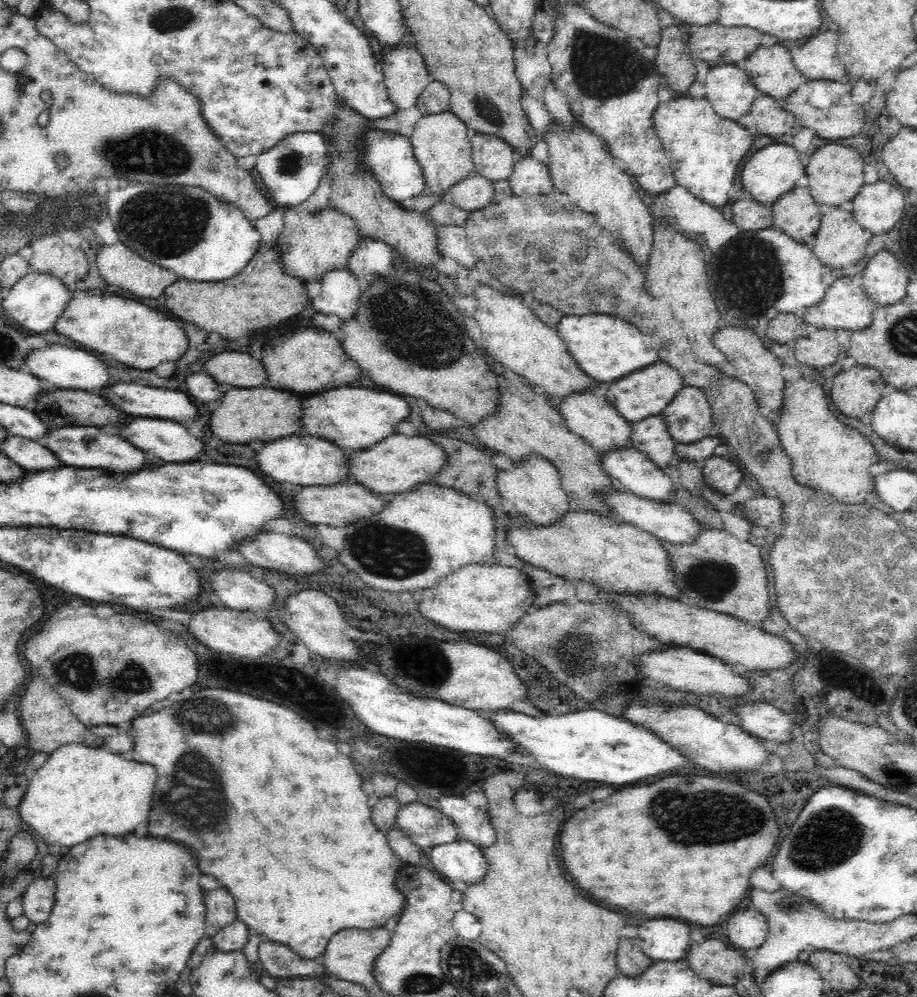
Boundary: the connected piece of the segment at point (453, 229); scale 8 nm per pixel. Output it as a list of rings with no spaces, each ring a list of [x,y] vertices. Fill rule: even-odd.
[[[440,224],[435,226],[436,244],[441,256],[453,258],[460,267],[474,268],[477,258],[472,252],[471,242],[467,233],[461,226],[446,226]]]

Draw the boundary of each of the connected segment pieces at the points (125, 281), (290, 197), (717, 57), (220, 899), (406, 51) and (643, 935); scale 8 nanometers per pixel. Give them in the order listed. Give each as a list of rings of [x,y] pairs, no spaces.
[[[120,241],[112,245],[103,244],[97,252],[96,264],[101,277],[106,282],[110,282],[114,286],[120,286],[120,288],[126,288],[132,294],[144,296],[144,298],[158,298],[158,296],[162,296],[164,290],[168,288],[168,284],[174,284],[176,280],[180,279],[175,272],[167,268],[160,268],[160,266],[149,260],[144,260],[133,250],[126,248],[124,244],[120,244]]]
[[[296,132],[280,140],[268,152],[259,154],[253,167],[260,174],[270,198],[282,207],[293,207],[313,196],[324,177],[324,171],[327,170],[324,162],[326,162],[324,137],[318,132]]]
[[[717,22],[700,26],[689,36],[687,54],[692,62],[706,62],[709,67],[742,65],[762,46],[764,35],[746,26],[724,27]]]
[[[222,888],[205,891],[204,901],[207,909],[204,936],[212,938],[226,926],[238,920],[234,898]]]
[[[402,40],[392,46],[386,46],[384,56],[379,64],[383,71],[383,83],[388,91],[391,101],[395,104],[395,110],[406,110],[416,105],[416,100],[430,81],[429,72],[424,63],[424,58],[420,55],[420,50],[416,49],[415,43],[404,45]]]
[[[650,920],[638,930],[638,944],[652,961],[678,962],[687,958],[692,942],[686,924],[676,920]]]

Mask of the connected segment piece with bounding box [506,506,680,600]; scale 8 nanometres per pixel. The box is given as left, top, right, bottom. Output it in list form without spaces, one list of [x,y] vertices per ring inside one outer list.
[[[575,506],[556,520],[556,524],[548,525],[550,528],[518,528],[512,522],[512,526],[507,528],[507,541],[524,562],[569,582],[591,582],[602,592],[656,592],[680,600],[680,589],[674,583],[668,553],[662,543],[648,532]]]

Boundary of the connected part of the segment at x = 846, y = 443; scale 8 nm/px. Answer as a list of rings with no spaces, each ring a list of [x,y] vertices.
[[[806,379],[798,380],[794,382],[794,380],[785,380],[784,385],[784,408],[780,413],[778,418],[778,422],[774,425],[776,431],[778,432],[778,440],[782,450],[788,456],[788,459],[792,461],[792,476],[794,480],[801,484],[802,486],[807,486],[808,488],[813,488],[814,490],[820,490],[821,492],[827,492],[828,494],[832,495],[834,499],[838,500],[842,504],[860,504],[864,502],[864,498],[866,498],[866,494],[874,494],[875,493],[875,482],[874,477],[868,473],[868,469],[873,464],[878,464],[880,462],[880,454],[875,451],[875,448],[871,445],[871,440],[868,440],[866,437],[861,436],[858,431],[845,426],[838,422],[838,420],[833,416],[828,408],[828,402],[826,396],[824,395],[824,390],[817,381],[809,382]]]

